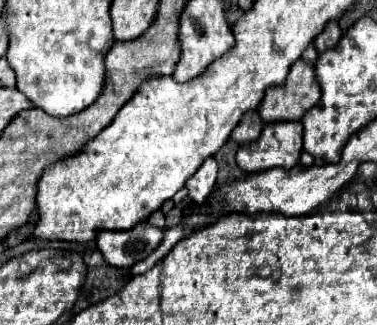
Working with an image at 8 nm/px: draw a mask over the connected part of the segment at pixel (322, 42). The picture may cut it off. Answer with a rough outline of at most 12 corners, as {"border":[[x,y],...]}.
{"border":[[330,22],[314,38],[318,54],[334,48],[342,32],[338,22]]}

